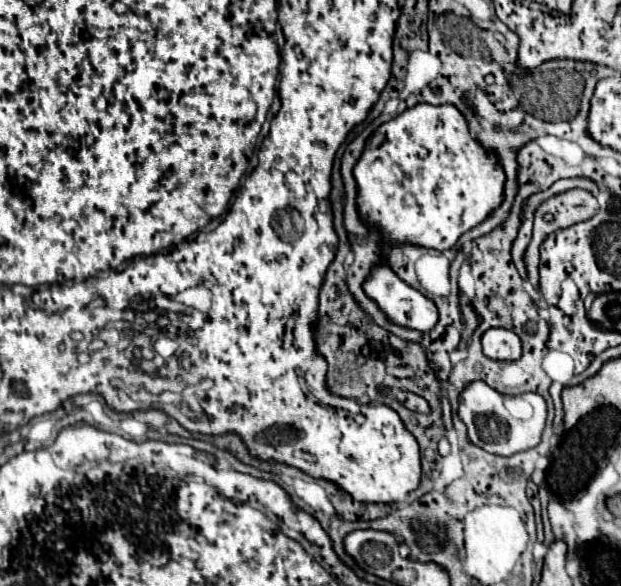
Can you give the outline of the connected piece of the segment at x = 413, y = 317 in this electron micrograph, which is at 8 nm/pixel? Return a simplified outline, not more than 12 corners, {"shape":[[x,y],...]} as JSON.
{"shape":[[386,264],[364,290],[400,326],[430,332],[436,304]]}

